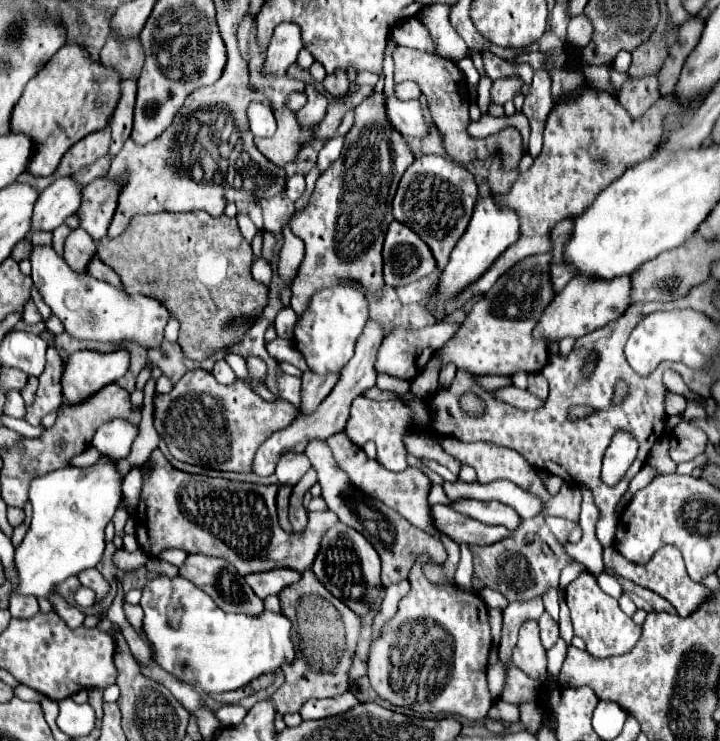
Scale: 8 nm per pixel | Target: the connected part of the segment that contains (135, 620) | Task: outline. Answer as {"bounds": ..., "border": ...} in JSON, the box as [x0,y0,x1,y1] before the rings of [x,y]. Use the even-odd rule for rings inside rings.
{"bounds":[124,603,142,629],"border":[[[124,603],[124,611],[126,611],[126,617],[128,617],[128,621],[132,623],[132,627],[134,629],[140,629],[140,625],[142,625],[142,607],[140,605],[132,605],[132,603]]]}

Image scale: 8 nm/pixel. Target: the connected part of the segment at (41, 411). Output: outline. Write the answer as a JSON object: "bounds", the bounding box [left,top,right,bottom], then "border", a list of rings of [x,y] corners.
{"bounds":[26,345,62,425],"border":[[[48,345],[46,351],[46,367],[38,377],[40,385],[32,405],[26,405],[26,421],[30,425],[40,425],[42,417],[56,411],[62,405],[60,393],[60,373],[62,373],[62,359],[54,345]]]}

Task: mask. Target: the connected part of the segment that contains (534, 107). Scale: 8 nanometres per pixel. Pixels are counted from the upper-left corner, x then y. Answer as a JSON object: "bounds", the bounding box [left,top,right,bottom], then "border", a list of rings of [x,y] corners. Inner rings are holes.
{"bounds":[522,71,554,157],"border":[[[536,71],[532,89],[526,95],[526,101],[522,107],[522,113],[528,117],[530,127],[532,127],[530,147],[528,147],[528,153],[532,157],[536,157],[542,151],[542,129],[546,123],[546,115],[550,113],[552,107],[554,103],[550,97],[550,75],[546,71]]]}

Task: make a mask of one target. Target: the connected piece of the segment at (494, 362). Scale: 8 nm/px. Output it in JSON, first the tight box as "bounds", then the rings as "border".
{"bounds":[436,253,554,375],"border":[[[550,253],[532,255],[516,263],[496,285],[474,303],[466,315],[456,337],[444,343],[436,355],[442,367],[454,363],[458,369],[466,369],[478,375],[514,375],[516,371],[542,371],[548,357],[548,345],[532,341],[532,325],[536,317],[546,309],[548,301],[554,297],[550,287]]]}

